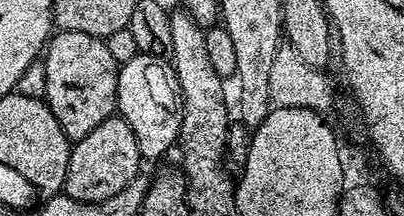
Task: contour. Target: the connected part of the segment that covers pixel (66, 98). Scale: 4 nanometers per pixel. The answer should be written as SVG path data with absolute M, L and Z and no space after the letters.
M57 30L43 51L43 61L47 72L47 92L43 100L70 140L87 136L87 132L99 128L103 120L114 117L119 63L107 52L104 40L87 36L87 32Z

